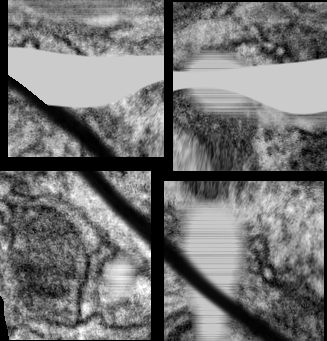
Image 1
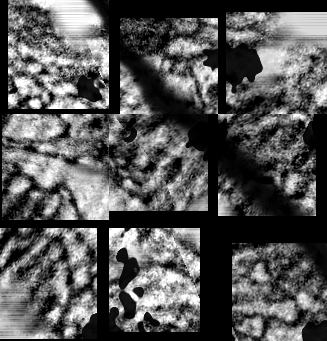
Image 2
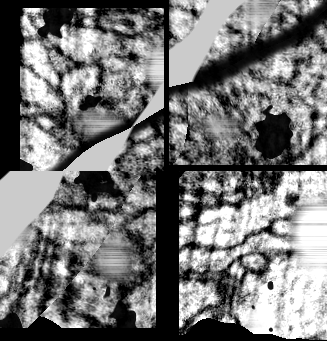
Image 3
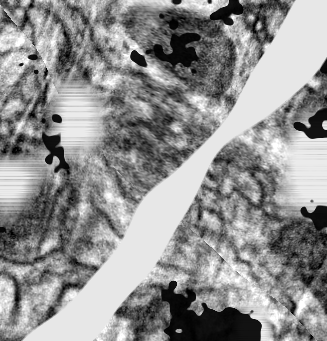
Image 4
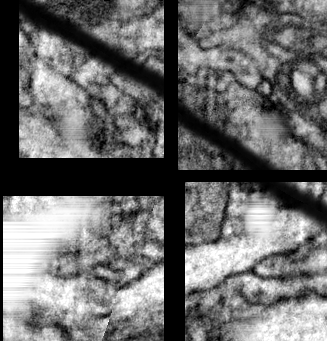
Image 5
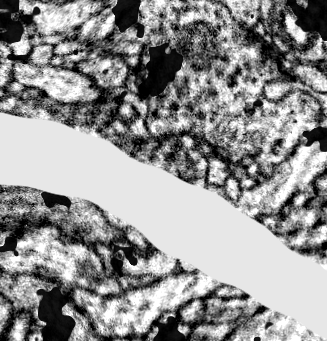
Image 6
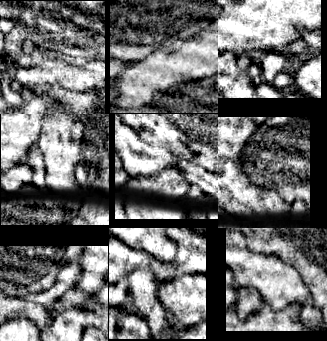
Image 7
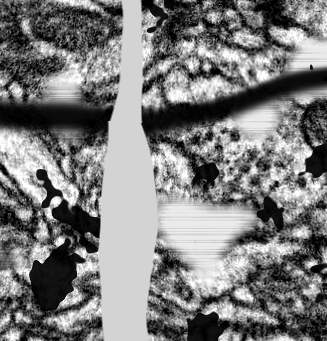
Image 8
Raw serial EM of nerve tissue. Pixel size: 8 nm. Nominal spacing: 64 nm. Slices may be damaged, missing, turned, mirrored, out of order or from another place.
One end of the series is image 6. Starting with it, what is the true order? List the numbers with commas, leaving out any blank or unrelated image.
6, 5, 3, 8, 2, 1, 4, 7

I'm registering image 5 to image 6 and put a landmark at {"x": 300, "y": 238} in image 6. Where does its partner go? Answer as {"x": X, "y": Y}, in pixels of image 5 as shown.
{"x": 314, "y": 279}

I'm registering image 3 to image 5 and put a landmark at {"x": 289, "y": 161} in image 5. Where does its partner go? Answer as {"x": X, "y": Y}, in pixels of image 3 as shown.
{"x": 319, "y": 73}

